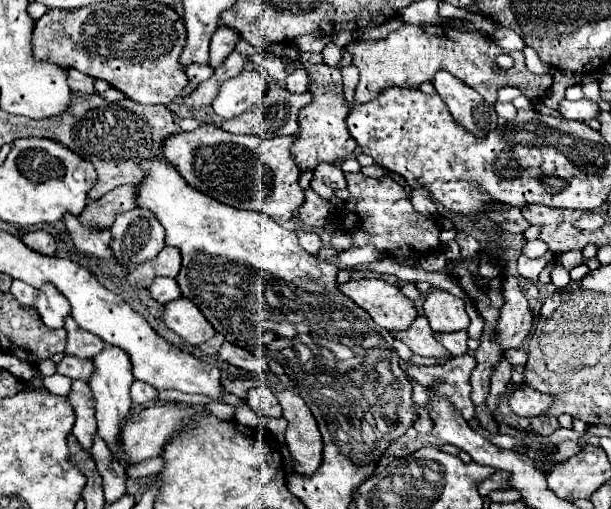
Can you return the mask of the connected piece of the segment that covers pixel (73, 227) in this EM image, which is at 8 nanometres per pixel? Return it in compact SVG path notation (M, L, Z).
M66 214L64 224L72 236L72 242L78 250L88 252L96 258L110 258L110 230L108 228L88 228L80 222L78 214Z

